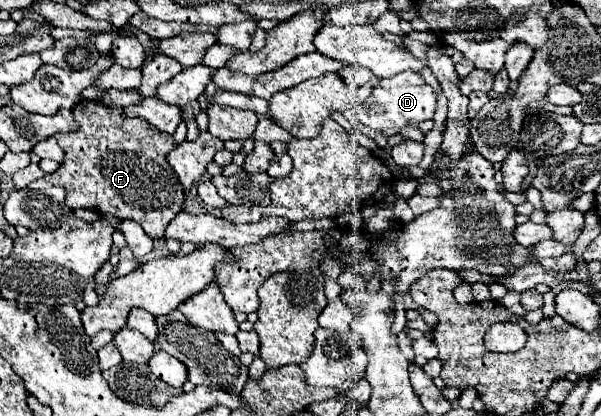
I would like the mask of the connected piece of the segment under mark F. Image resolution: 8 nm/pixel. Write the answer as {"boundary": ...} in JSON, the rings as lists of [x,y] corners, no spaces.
{"boundary":[[[80,101],[74,107],[74,121],[78,123],[78,131],[70,133],[56,133],[54,139],[64,149],[64,161],[60,167],[42,178],[34,181],[28,188],[42,190],[52,186],[66,189],[66,205],[70,209],[92,209],[100,215],[110,213],[118,219],[134,219],[138,221],[146,235],[152,239],[162,239],[166,225],[182,211],[184,207],[184,191],[182,185],[174,173],[174,169],[168,165],[166,155],[178,145],[172,135],[160,133],[156,127],[152,127],[144,119],[126,119],[122,117],[120,109],[106,107],[102,101]]]}

